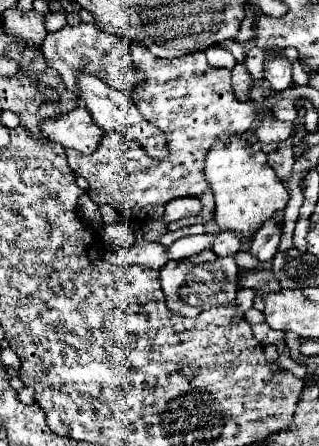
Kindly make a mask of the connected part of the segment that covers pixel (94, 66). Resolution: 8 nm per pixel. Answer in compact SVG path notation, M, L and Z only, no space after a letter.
M84 24L78 26L64 26L58 32L50 32L42 44L42 52L46 56L46 62L50 68L56 68L62 76L68 90L78 92L76 88L76 72L88 72L98 78L102 78L108 86L122 90L126 94L134 94L140 78L136 76L136 70L132 66L132 54L130 54L130 42L126 38L102 32L96 24Z

